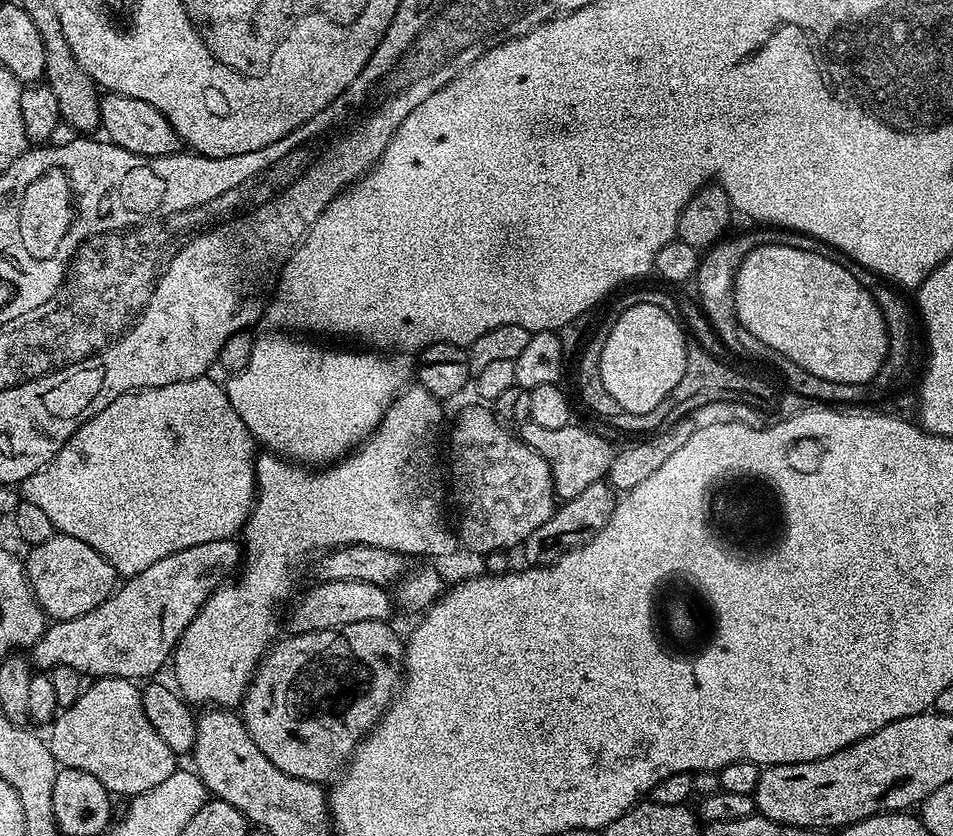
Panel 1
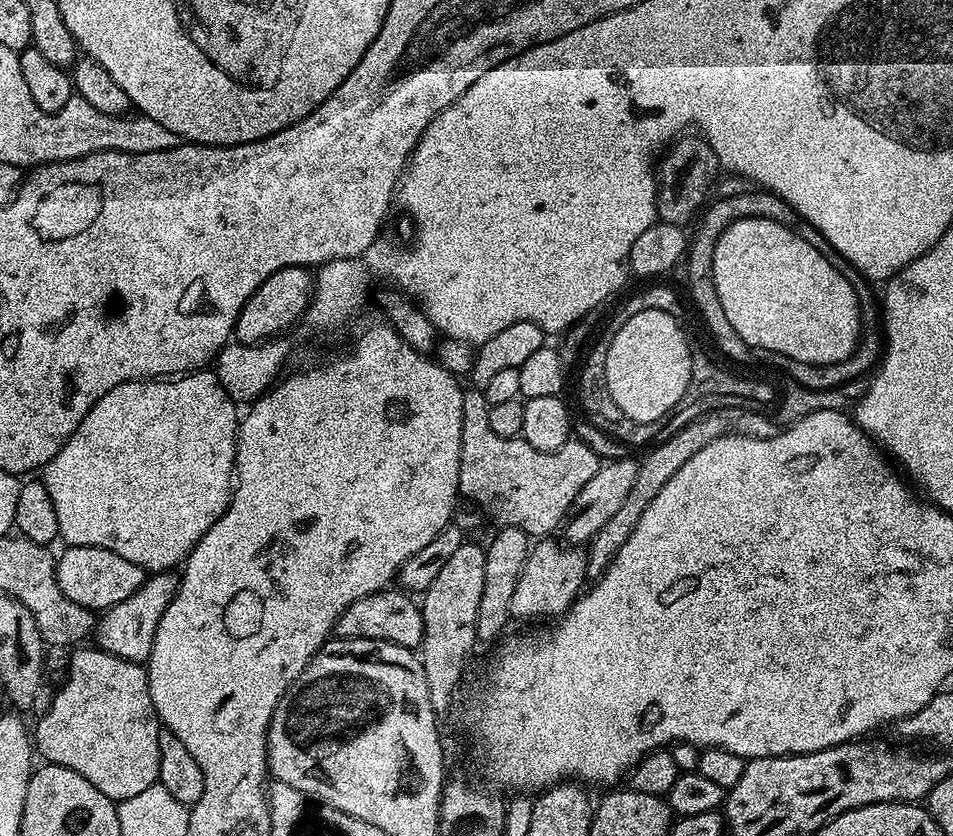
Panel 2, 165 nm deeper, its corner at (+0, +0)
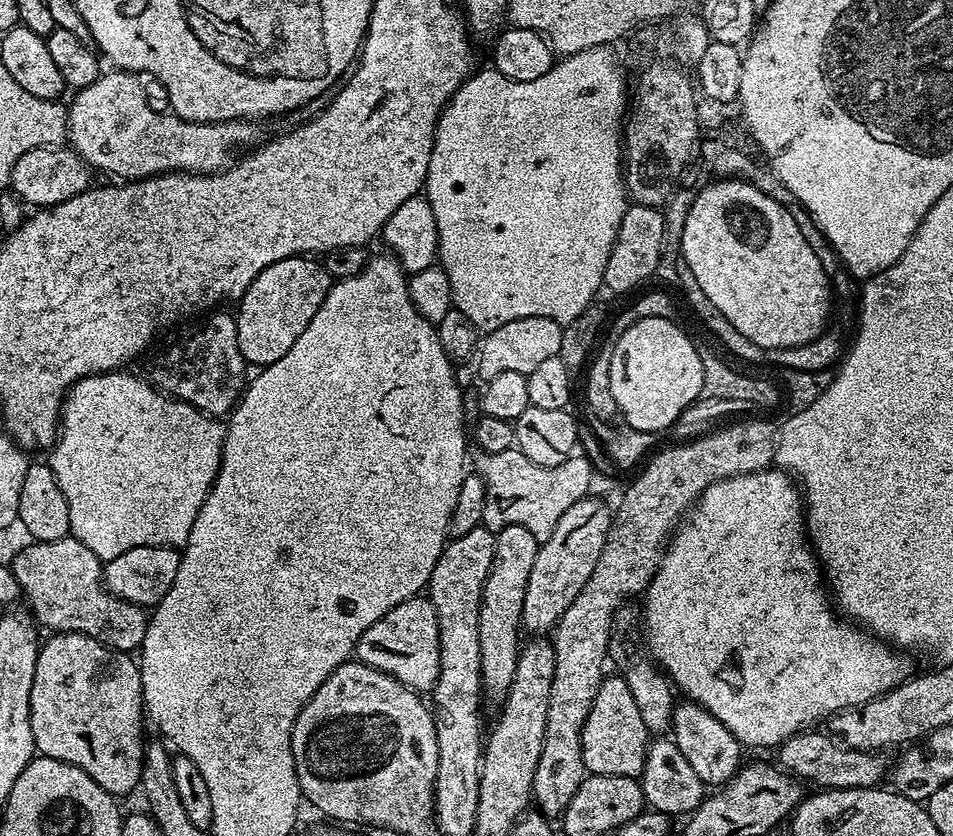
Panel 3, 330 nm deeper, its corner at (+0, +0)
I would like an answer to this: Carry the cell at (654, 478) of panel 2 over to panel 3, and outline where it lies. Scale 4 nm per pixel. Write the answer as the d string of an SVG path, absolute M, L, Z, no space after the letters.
M754 418L741 419L741 424L725 423L705 435L662 449L635 473L637 476L633 478L632 485L623 489L624 497L614 508L608 537L597 565L550 636L556 655L554 682L550 690L544 745L532 787L535 807L545 817L563 817L564 807L586 779L580 731L606 672L604 655L606 658L610 652L608 638L614 633L616 612L626 604L627 596L639 597L647 589L670 537L692 505L715 480L747 472L762 472L777 459L777 429L771 428L764 420L750 419Z

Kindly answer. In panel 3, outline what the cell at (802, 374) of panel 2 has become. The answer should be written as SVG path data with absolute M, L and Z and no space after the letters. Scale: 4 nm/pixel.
M797 203L787 205L787 209L790 218L794 218L794 222L798 222L798 230L802 230L806 242L810 242L810 250L814 250L814 254L818 254L824 271L829 274L840 271L837 276L834 276L834 300L835 303L837 300L840 305L837 308L835 305L830 327L821 332L818 339L811 340L810 343L797 348L773 348L767 353L767 356L769 362L777 364L777 369L780 370L789 368L790 370L806 370L807 372L827 372L845 355L846 349L849 347L854 325L858 320L858 284L847 271L841 270L842 265L839 256L832 249L832 243L820 233L820 227L813 222L811 214L801 204Z

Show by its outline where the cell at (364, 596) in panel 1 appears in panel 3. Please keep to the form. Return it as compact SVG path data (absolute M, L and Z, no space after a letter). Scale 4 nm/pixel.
M423 595L411 596L406 602L394 606L390 614L378 618L378 622L374 622L374 626L370 626L370 630L366 630L362 638L358 638L354 656L366 666L390 674L417 694L431 693L432 687L436 685L440 669L440 635L438 634L438 618L432 601Z

